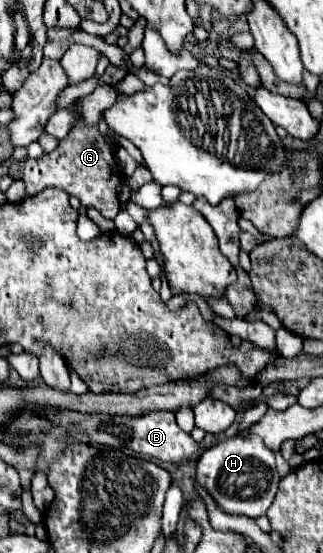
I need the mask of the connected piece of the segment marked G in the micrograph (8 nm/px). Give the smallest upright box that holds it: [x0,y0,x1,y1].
[22,119,124,219]

